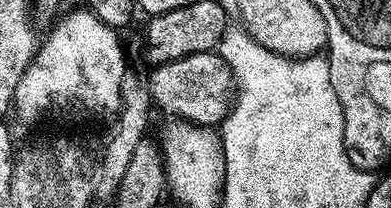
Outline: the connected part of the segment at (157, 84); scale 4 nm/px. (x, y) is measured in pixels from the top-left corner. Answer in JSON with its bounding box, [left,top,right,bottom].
[146,52,234,127]

